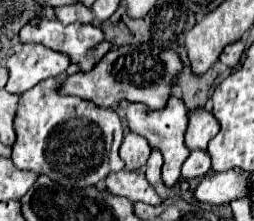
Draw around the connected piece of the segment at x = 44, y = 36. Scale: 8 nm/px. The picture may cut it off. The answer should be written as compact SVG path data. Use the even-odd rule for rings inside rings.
M34 18L20 30L22 42L42 44L46 48L64 52L70 56L72 62L80 62L80 68L86 72L96 62L86 56L90 48L94 48L98 42L104 40L104 34L100 28L92 24L60 24L58 20L46 20L46 18Z

